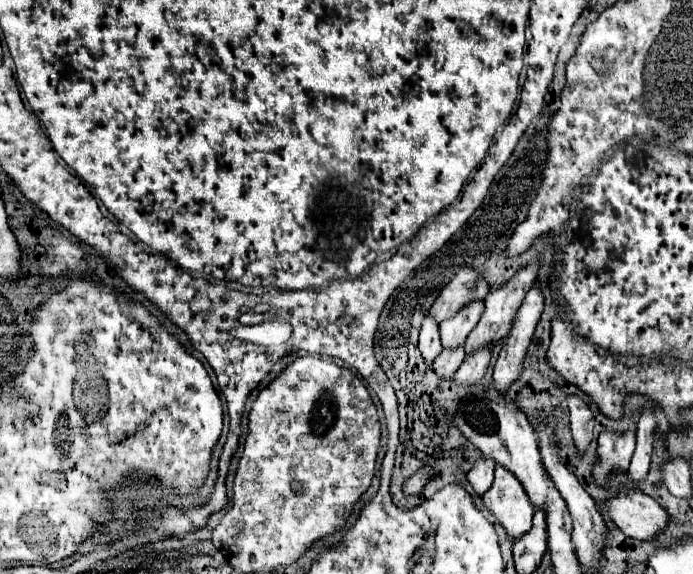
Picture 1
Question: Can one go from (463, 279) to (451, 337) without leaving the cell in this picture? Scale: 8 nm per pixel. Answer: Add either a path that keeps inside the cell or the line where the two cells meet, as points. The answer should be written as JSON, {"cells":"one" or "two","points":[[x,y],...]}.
{"cells":"two","points":[[439,323],[454,316],[462,306],[467,306],[476,300],[483,301]]}

